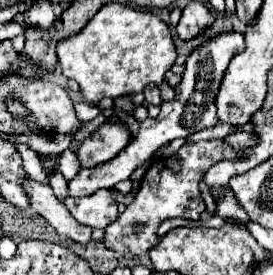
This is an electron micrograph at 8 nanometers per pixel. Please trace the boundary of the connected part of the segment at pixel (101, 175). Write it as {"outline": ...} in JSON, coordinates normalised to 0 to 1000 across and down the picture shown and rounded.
{"outline":[[[828,113],[806,120],[762,149],[747,149],[725,178],[711,178],[696,193],[696,207],[681,215],[674,236],[674,265],[667,265],[667,295],[645,316],[645,360],[637,367],[601,367],[586,389],[586,418],[571,433],[527,433],[513,447],[513,476],[505,491],[425,564],[425,578],[403,578],[396,593],[366,593],[359,607],[322,607],[300,615],[256,665],[249,665],[249,695],[264,716],[308,716],[308,709],[337,709],[359,687],[381,680],[418,680],[432,658],[454,658],[484,636],[484,622],[520,600],[527,585],[542,585],[593,527],[667,498],[681,505],[689,491],[755,469],[755,462],[791,462],[799,455],[799,425],[791,425],[791,345],[806,324],[806,302],[821,287],[828,244],[842,229],[842,215],[864,193],[886,193],[901,171],[894,127],[872,113]]]}

